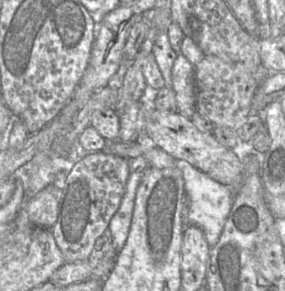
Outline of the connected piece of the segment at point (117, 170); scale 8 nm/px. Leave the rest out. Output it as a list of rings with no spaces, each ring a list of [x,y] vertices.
[[[105,151],[86,153],[84,158],[74,165],[65,181],[60,196],[58,219],[51,228],[65,263],[85,261],[89,258],[95,241],[108,230],[130,176],[129,159]]]

